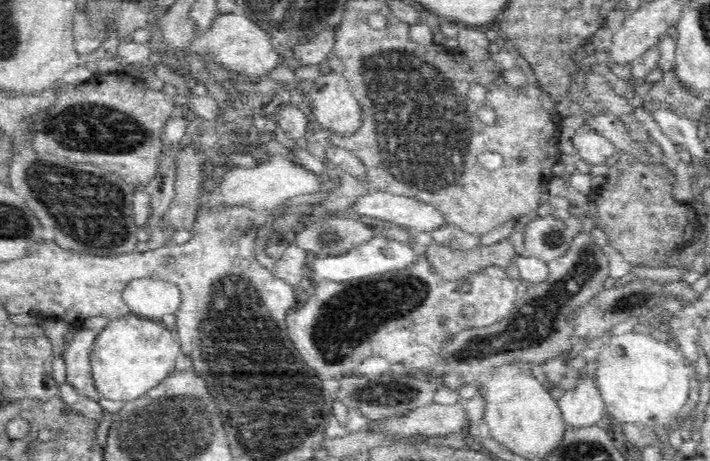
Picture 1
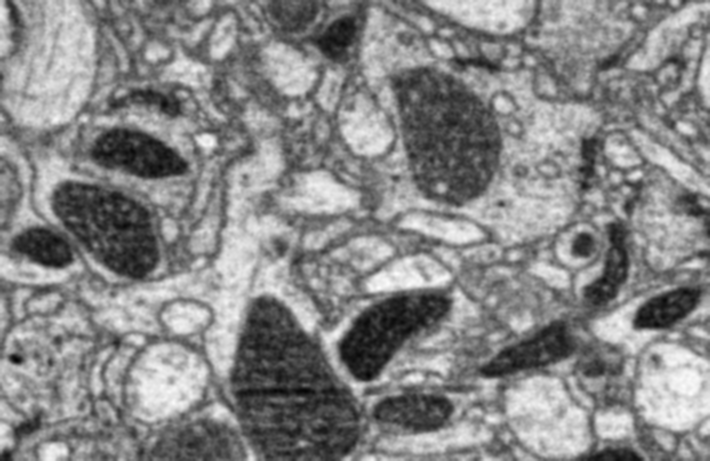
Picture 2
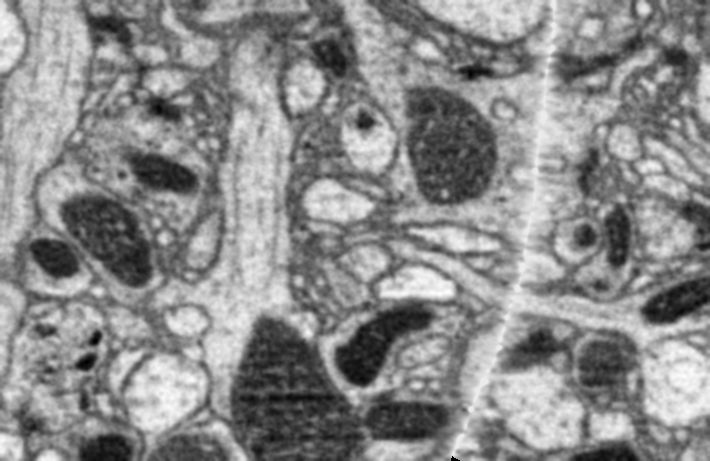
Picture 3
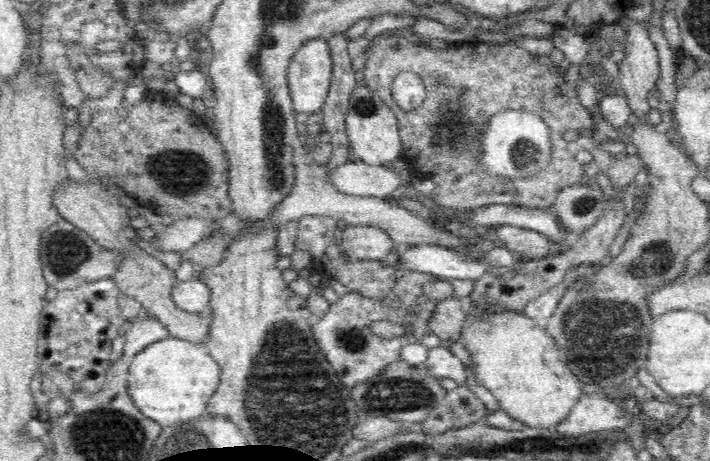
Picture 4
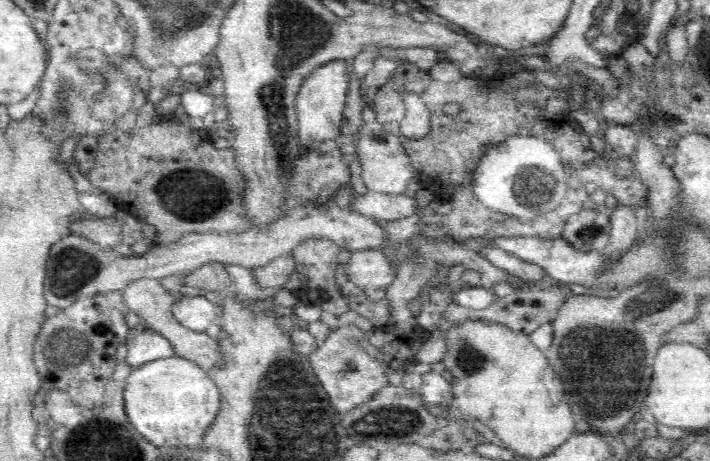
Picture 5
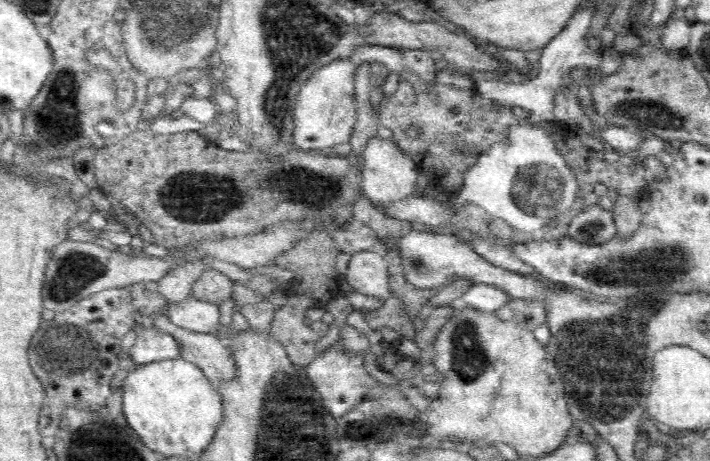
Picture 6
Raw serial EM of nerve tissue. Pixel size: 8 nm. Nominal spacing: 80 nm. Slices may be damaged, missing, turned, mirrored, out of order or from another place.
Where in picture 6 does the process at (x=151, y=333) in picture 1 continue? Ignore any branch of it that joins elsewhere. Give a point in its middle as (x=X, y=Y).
(x=170, y=405)

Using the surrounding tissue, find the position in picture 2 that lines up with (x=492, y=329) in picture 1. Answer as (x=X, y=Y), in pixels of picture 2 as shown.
(x=524, y=339)

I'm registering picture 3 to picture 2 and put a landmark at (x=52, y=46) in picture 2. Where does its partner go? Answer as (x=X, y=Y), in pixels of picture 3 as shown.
(x=51, y=51)

